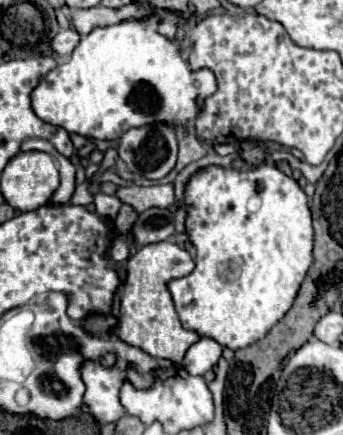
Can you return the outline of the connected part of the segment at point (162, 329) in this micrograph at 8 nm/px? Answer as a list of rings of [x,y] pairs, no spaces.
[[[168,240],[146,244],[132,258],[128,258],[126,270],[128,270],[128,276],[122,286],[122,296],[120,296],[118,338],[130,346],[136,346],[148,352],[154,358],[168,358],[172,362],[180,362],[186,350],[200,336],[196,332],[182,328],[166,284],[168,280],[188,276],[194,270],[192,256]]]

